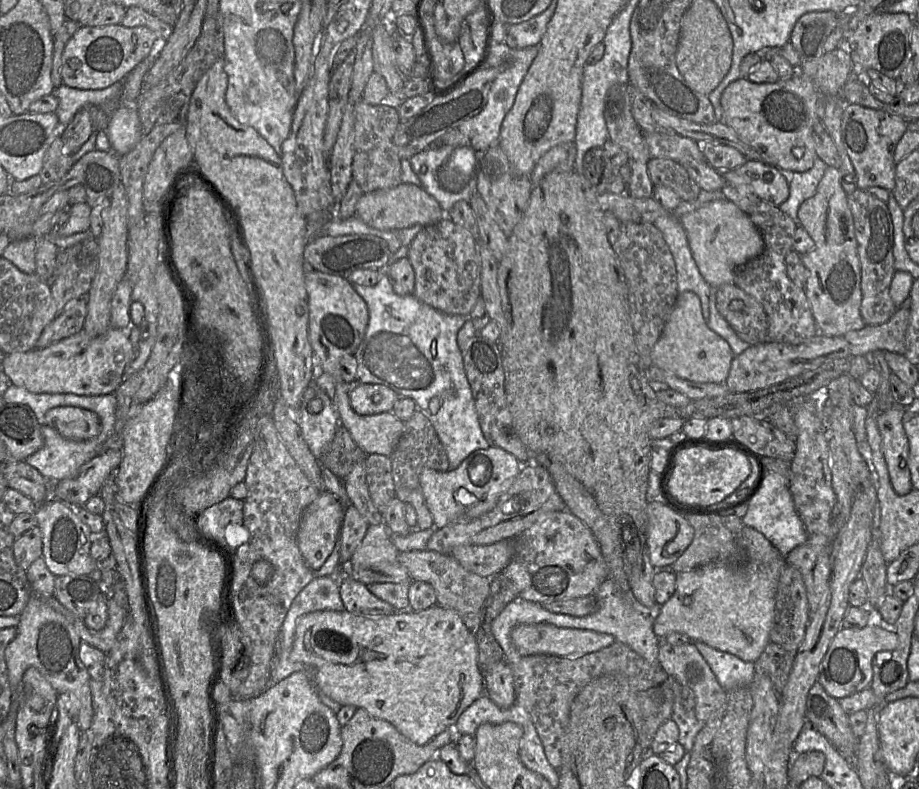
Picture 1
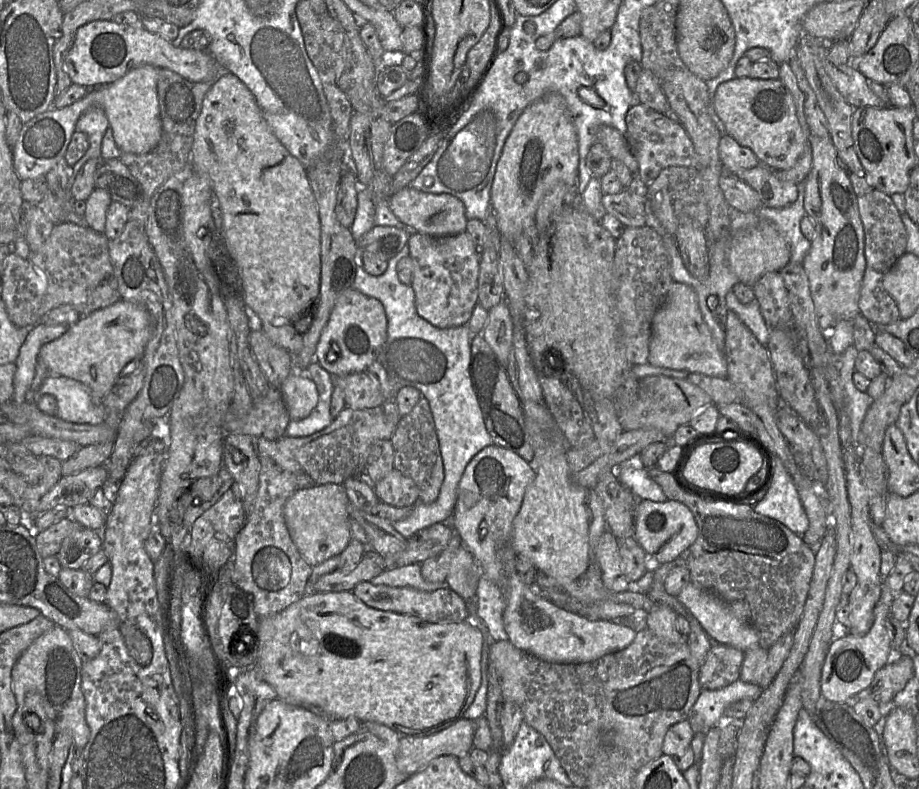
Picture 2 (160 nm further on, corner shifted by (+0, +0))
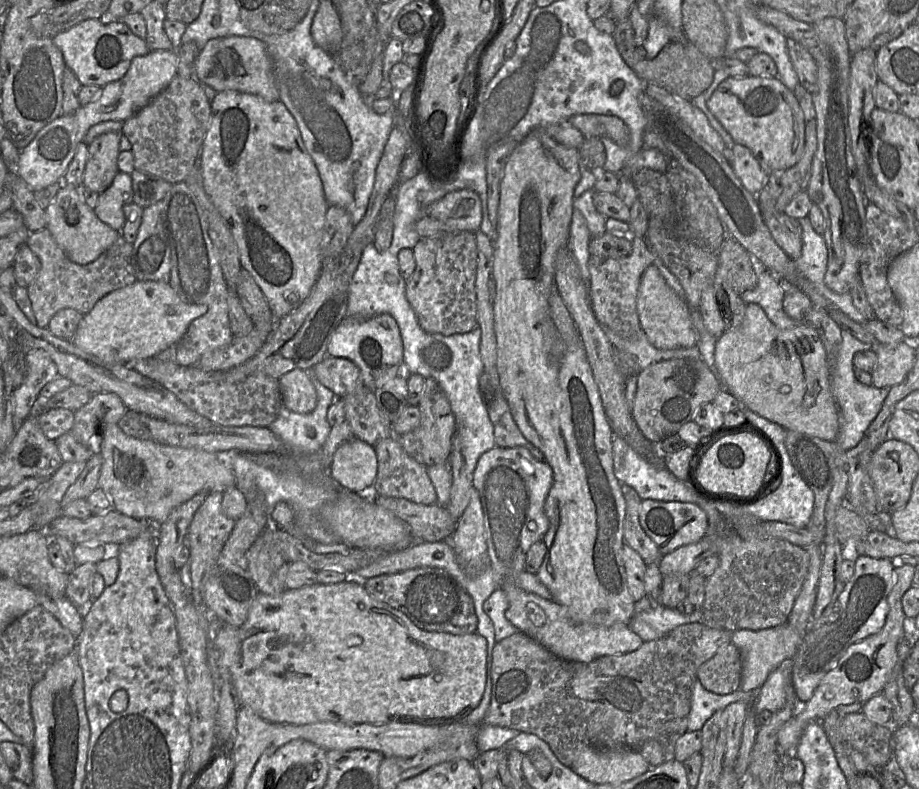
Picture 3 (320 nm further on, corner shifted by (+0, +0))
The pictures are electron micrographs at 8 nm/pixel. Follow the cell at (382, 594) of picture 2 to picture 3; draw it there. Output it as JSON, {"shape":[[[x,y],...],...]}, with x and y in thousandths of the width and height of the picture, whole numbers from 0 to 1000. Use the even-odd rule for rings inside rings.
{"shape":[[[458,719],[432,728],[418,728],[394,739],[409,760],[443,779],[455,795],[495,805],[518,801],[520,783],[510,750],[485,722]]]}

